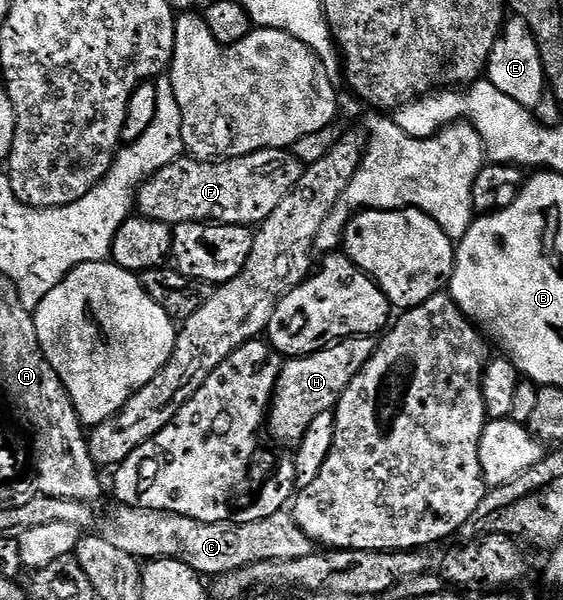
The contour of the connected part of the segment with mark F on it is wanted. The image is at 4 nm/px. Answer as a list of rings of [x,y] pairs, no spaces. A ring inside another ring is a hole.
[[[286,147],[277,149],[261,149],[252,155],[242,155],[236,159],[217,159],[208,161],[194,157],[180,157],[174,159],[169,165],[153,177],[149,177],[139,186],[137,196],[137,211],[145,219],[161,221],[162,223],[235,223],[239,227],[254,228],[261,225],[285,201],[285,197],[301,181],[305,170],[304,160],[295,156],[294,150]]]

